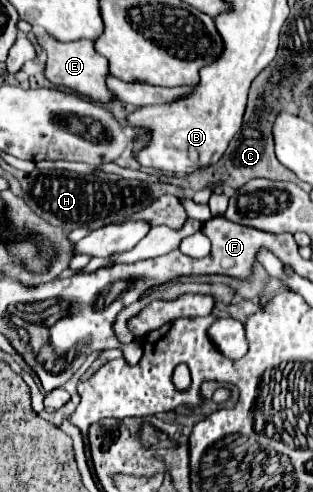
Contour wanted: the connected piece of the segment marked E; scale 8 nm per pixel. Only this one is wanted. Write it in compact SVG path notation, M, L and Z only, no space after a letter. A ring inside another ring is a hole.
M40 34L38 36L38 44L46 50L48 60L46 60L46 78L56 84L56 86L64 86L64 88L72 88L78 94L90 98L90 100L98 100L102 104L110 102L114 98L114 94L106 88L106 74L108 74L108 60L102 58L100 54L96 54L92 40L76 40L76 42L60 42L48 34Z

